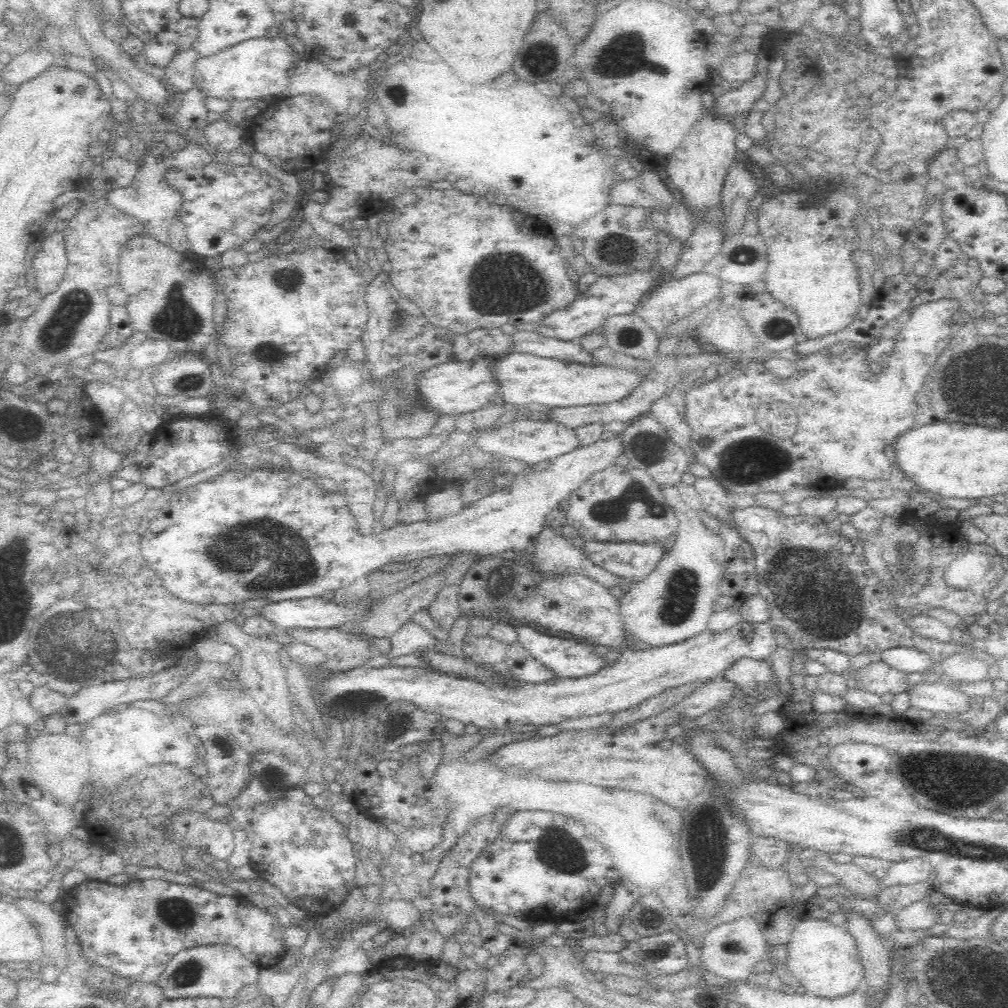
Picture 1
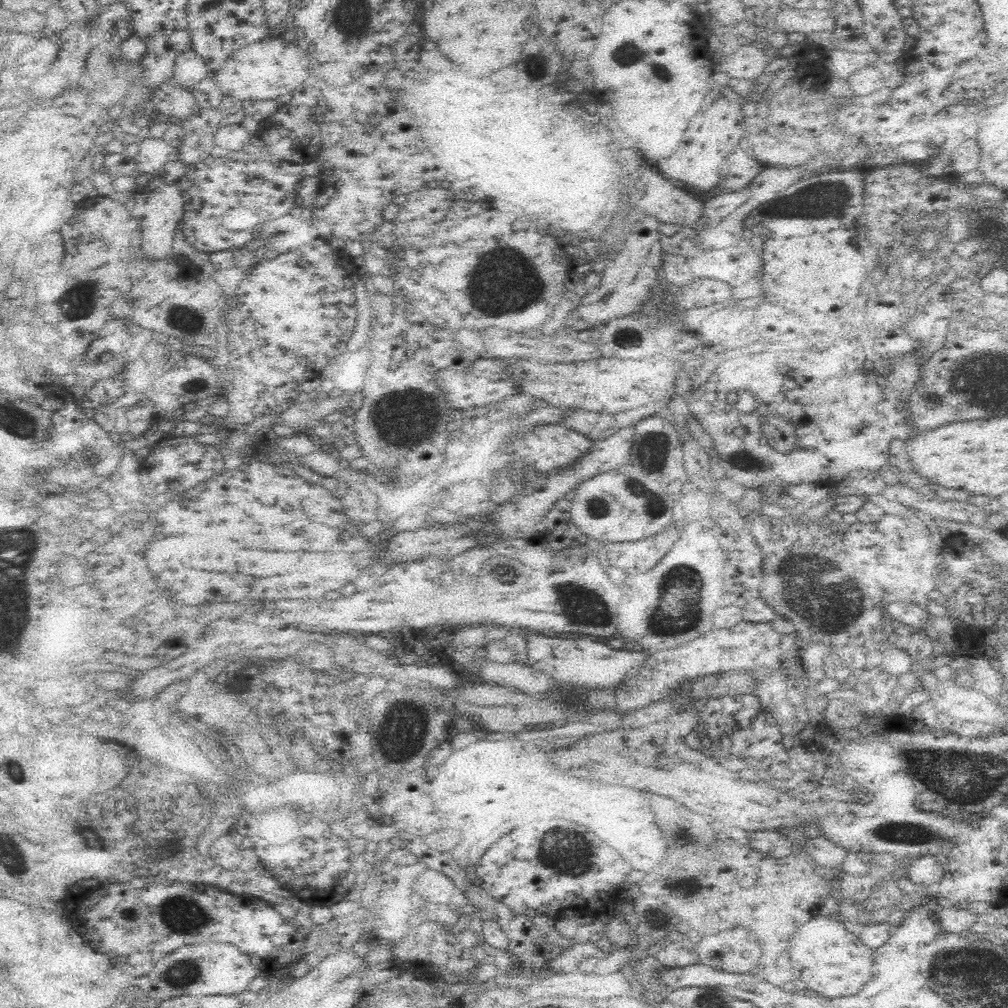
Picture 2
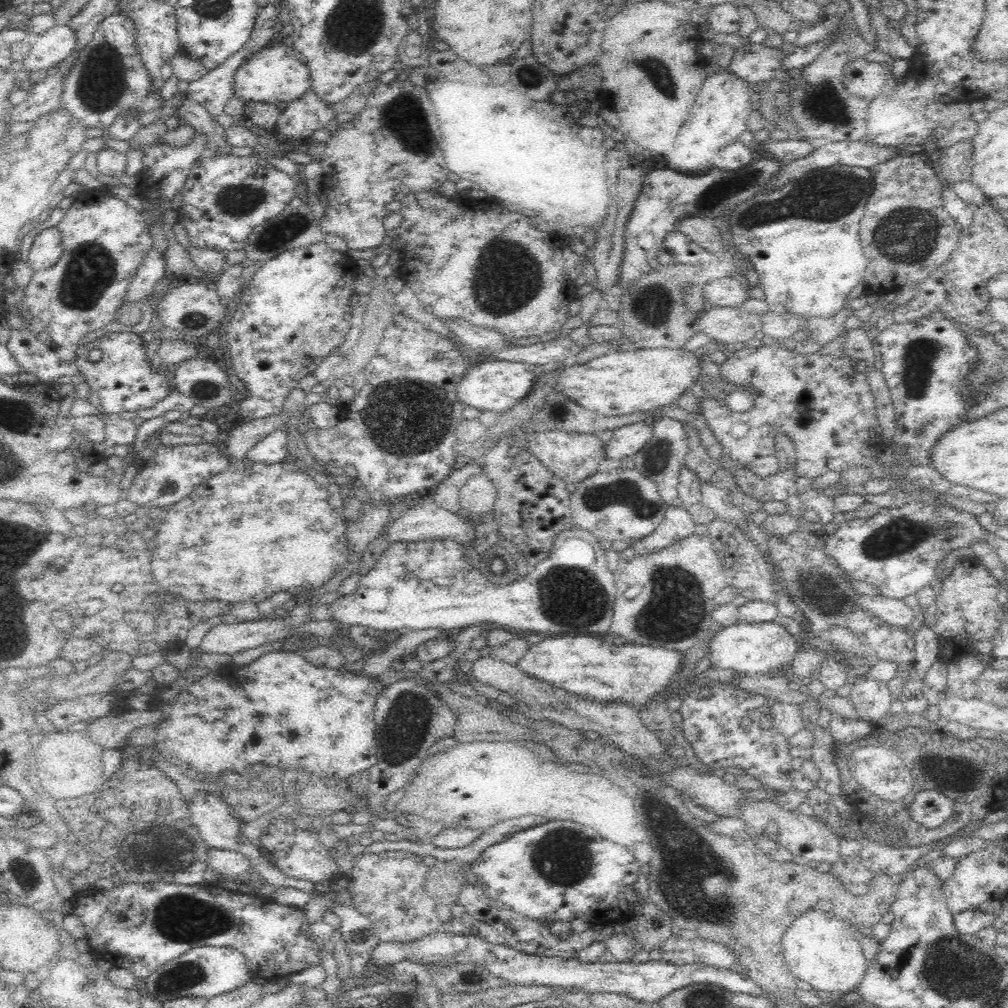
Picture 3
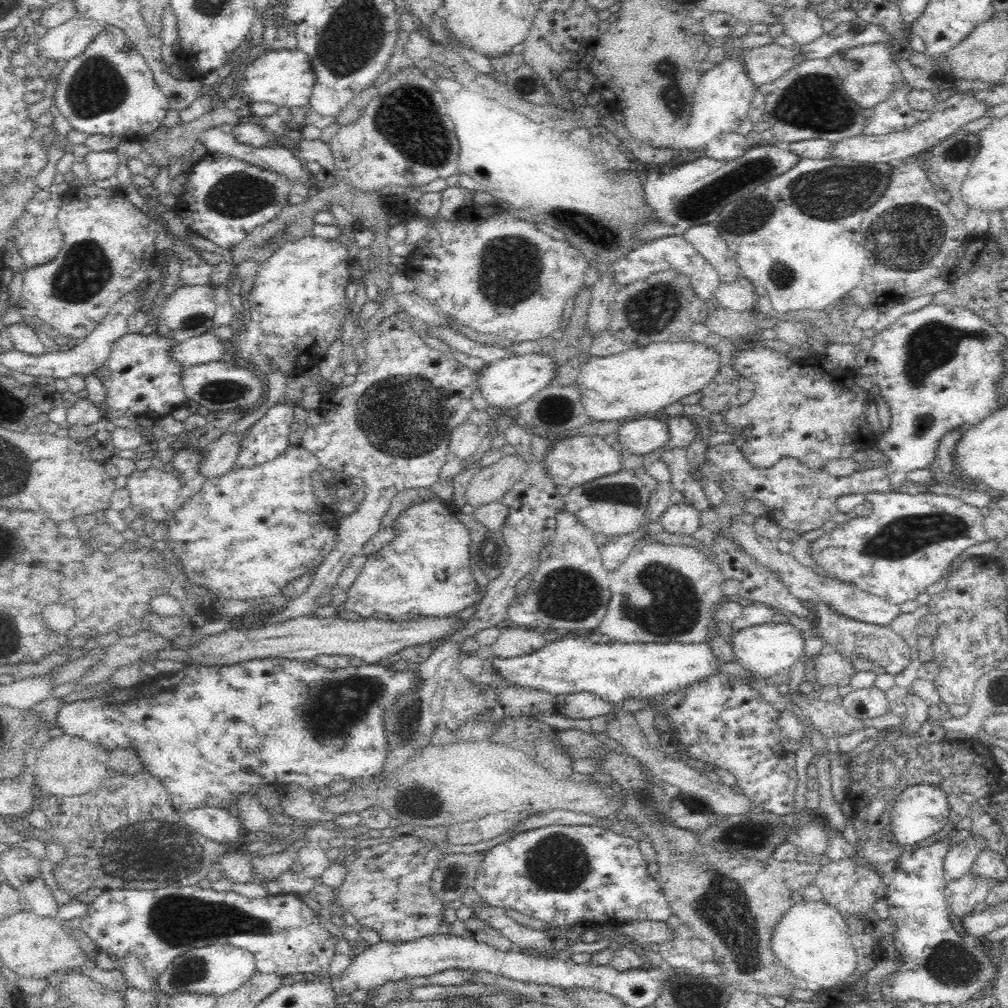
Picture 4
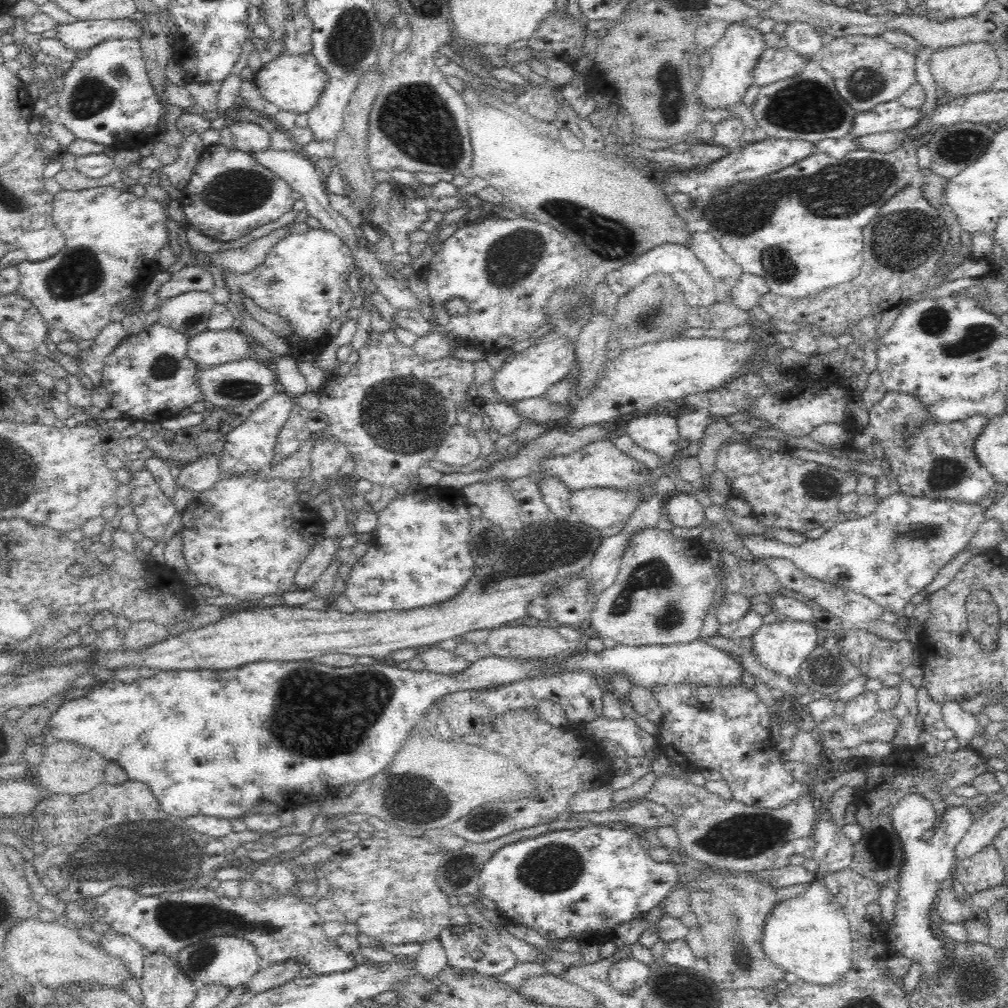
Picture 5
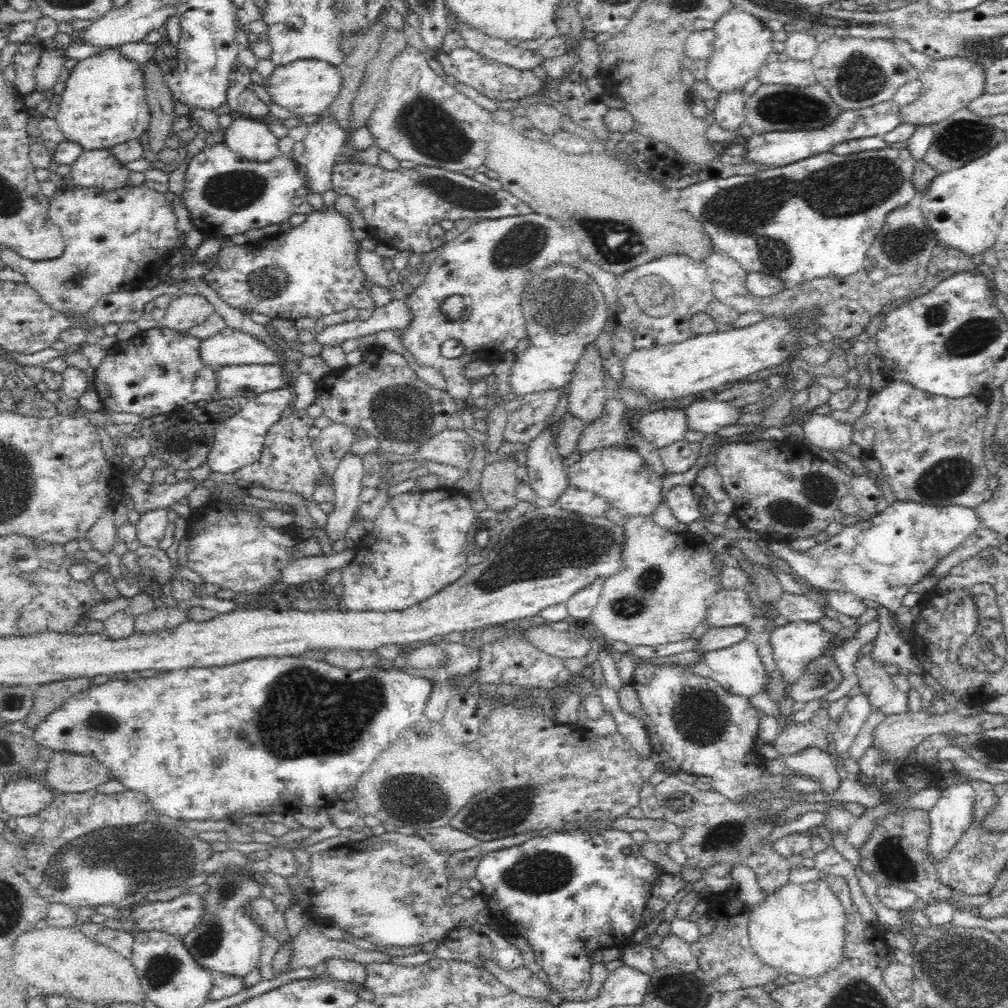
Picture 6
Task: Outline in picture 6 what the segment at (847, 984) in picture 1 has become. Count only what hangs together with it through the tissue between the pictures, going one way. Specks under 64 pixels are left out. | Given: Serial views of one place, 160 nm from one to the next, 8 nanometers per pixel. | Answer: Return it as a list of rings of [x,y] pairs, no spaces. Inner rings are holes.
[[[822,879],[806,884],[785,884],[750,906],[750,945],[764,964],[801,978],[824,976],[844,956],[847,936],[845,908]]]

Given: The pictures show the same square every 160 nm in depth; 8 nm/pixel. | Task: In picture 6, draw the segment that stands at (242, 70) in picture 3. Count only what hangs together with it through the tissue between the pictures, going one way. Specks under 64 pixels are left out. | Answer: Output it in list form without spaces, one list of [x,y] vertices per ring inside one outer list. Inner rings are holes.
[[[300,59],[277,66],[267,79],[265,89],[270,100],[298,115],[320,114],[326,111],[341,91],[342,75],[336,65],[316,59]]]

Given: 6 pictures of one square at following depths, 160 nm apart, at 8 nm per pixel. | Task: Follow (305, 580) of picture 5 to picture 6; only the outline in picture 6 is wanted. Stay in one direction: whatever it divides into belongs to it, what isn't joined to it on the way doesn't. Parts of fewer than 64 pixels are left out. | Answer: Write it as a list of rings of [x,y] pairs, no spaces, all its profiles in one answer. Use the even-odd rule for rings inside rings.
[[[349,450],[333,474],[334,508],[327,514],[327,525],[324,528],[332,542],[347,536],[346,530],[362,503],[358,496],[363,488],[364,474],[362,457],[353,455]]]

